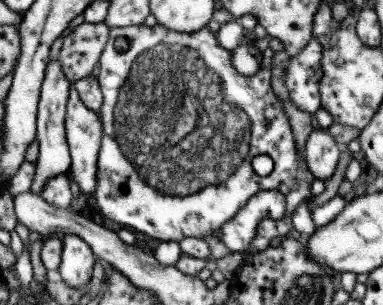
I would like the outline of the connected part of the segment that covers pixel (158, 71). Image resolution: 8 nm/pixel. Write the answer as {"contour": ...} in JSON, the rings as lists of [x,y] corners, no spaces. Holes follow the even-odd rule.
{"contour":[[[156,24],[154,27],[146,27],[146,25],[128,26],[128,27],[111,27],[109,28],[109,38],[102,50],[100,62],[100,75],[97,77],[100,90],[103,94],[103,102],[99,111],[102,122],[102,139],[98,158],[97,167],[97,186],[95,197],[101,213],[106,218],[122,224],[126,227],[131,226],[138,231],[143,232],[158,241],[182,241],[188,237],[205,238],[211,235],[212,231],[218,230],[224,226],[249,199],[259,193],[259,191],[277,191],[285,197],[285,215],[280,221],[274,219],[264,219],[255,238],[249,243],[247,249],[247,257],[253,256],[259,251],[269,248],[269,241],[275,237],[285,236],[288,231],[293,228],[292,217],[294,210],[301,204],[313,197],[310,186],[315,180],[314,174],[307,166],[307,159],[301,156],[298,146],[295,142],[294,132],[292,131],[289,117],[284,109],[283,102],[274,93],[271,87],[272,75],[272,59],[274,59],[274,51],[268,46],[263,51],[261,68],[256,71],[254,76],[246,77],[240,75],[232,65],[232,54],[220,45],[216,33],[208,30],[208,25],[200,28],[198,31],[190,33],[180,33],[172,31],[167,27]],[[116,37],[125,37],[130,41],[130,48],[126,52],[116,52],[114,48],[114,39]],[[258,155],[269,155],[273,159],[273,170],[270,175],[262,177],[256,175],[252,169],[252,160]]]}

